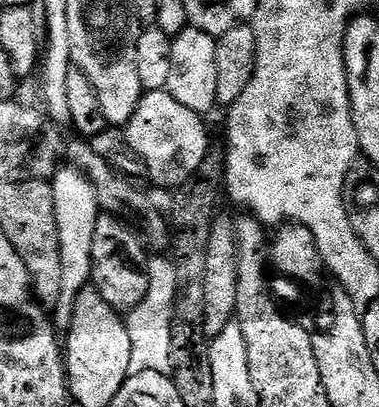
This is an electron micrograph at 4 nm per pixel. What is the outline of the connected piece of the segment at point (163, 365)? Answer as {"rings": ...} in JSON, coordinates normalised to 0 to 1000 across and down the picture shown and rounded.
{"rings":[[[449,639],[443,644],[425,641],[414,649],[406,644],[396,654],[396,666],[393,720],[330,779],[343,840],[351,843],[351,862],[343,867],[346,924],[398,909],[443,921],[459,914],[451,813],[459,735],[470,710],[462,654]]]}

